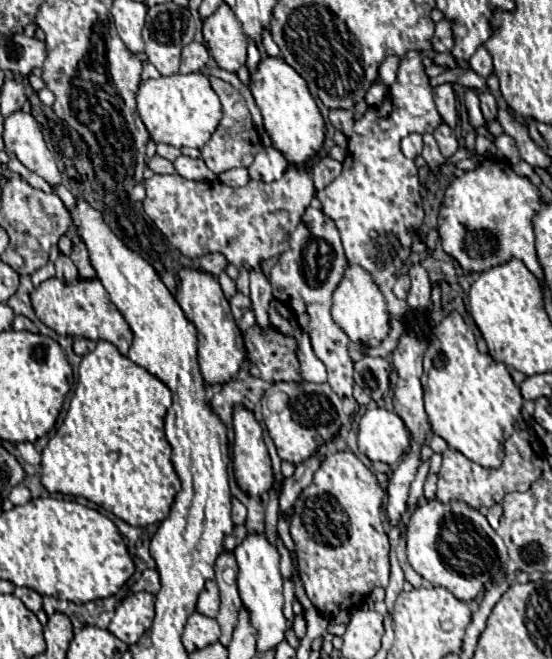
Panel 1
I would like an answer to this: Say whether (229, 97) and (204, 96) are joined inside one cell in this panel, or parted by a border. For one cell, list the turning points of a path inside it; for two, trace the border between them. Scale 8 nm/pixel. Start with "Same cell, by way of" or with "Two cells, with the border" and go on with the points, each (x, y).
Two cells, with the border (200, 150), (210, 140), (212, 133), (214, 133), (223, 117), (222, 104), (218, 94), (212, 89), (209, 76)

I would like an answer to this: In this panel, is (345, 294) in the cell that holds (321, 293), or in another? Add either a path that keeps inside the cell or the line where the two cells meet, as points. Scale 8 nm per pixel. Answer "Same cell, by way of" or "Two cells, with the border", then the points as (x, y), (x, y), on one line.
Two cells, with the border (349, 264), (344, 271), (344, 277), (341, 278), (334, 291), (331, 314), (334, 321), (350, 338), (351, 344)

